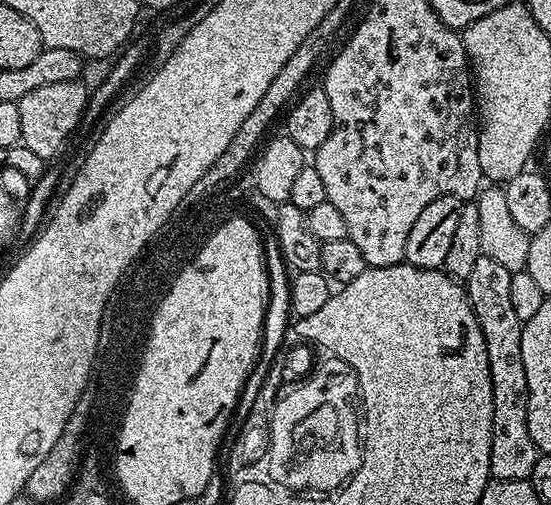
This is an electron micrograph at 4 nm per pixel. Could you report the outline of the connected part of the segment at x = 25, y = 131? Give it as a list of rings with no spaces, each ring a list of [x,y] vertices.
[[[79,79],[66,82],[54,82],[51,86],[38,86],[38,90],[30,90],[30,94],[23,96],[18,102],[18,115],[22,122],[22,134],[20,135],[23,147],[29,148],[34,154],[38,154],[41,162],[48,162],[51,156],[60,152],[60,147],[71,138],[80,127],[80,119],[84,108],[87,106],[90,93],[89,85],[80,84]]]

